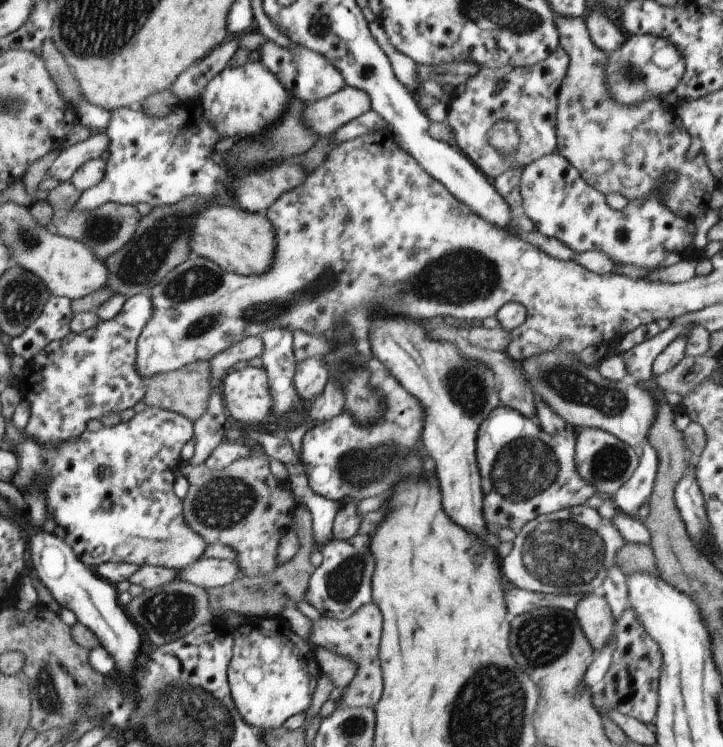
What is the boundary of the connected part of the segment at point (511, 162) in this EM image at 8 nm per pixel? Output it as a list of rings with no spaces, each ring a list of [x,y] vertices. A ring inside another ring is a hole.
[[[559,46],[556,48],[546,60],[540,62],[539,64],[533,65],[532,67],[504,67],[504,68],[489,68],[489,67],[482,67],[480,68],[478,74],[473,78],[470,78],[467,82],[460,84],[458,87],[453,89],[453,92],[449,96],[448,106],[447,106],[447,114],[448,118],[446,118],[445,123],[451,129],[453,133],[453,142],[454,146],[459,149],[470,161],[473,163],[485,176],[488,180],[494,180],[498,176],[501,176],[504,172],[507,172],[509,169],[518,169],[524,168],[524,166],[528,165],[530,162],[541,158],[542,156],[548,155],[552,153],[557,148],[557,133],[556,133],[556,124],[557,124],[557,109],[558,109],[558,94],[561,85],[563,84],[564,78],[566,77],[568,68],[569,68],[570,58],[568,54]],[[505,79],[507,84],[500,90],[497,90],[497,83],[501,80]],[[501,121],[509,121],[515,125],[516,133],[519,137],[519,144],[517,148],[511,152],[511,154],[500,153],[494,146],[490,145],[487,133],[490,131],[490,128]]]

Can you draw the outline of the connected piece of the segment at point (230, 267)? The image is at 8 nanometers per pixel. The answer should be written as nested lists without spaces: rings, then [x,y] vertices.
[[[212,205],[193,218],[191,252],[209,259],[223,271],[260,275],[269,269],[275,254],[275,233],[264,213],[250,213],[228,205]]]

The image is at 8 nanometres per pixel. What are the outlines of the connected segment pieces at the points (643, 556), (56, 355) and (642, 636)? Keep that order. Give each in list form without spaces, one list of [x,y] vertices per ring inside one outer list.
[[[626,543],[616,555],[616,563],[626,578],[636,571],[656,573],[653,549],[648,543]]]
[[[150,292],[133,295],[126,298],[121,312],[115,319],[101,321],[99,327],[79,334],[70,332],[62,340],[50,342],[30,362],[27,362],[23,373],[17,376],[18,385],[21,385],[21,398],[31,407],[31,416],[24,434],[35,437],[40,445],[48,449],[59,447],[60,443],[78,439],[84,433],[86,422],[90,418],[100,418],[108,412],[119,414],[144,400],[150,380],[143,378],[142,374],[137,374],[139,371],[136,368],[137,339],[152,314]]]
[[[630,606],[616,623],[614,630],[617,632],[617,648],[603,679],[602,692],[605,702],[619,713],[633,717],[642,723],[653,724],[658,705],[660,670],[663,664],[660,648],[648,636]]]

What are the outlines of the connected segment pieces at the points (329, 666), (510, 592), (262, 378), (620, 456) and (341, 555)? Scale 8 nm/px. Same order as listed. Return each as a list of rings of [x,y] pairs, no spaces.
[[[319,646],[315,648],[315,656],[321,671],[332,678],[336,687],[348,687],[352,683],[357,672],[355,661]]]
[[[508,583],[504,586],[504,601],[508,608],[508,616],[525,614],[543,607],[555,607],[575,611],[576,604],[583,596],[580,595],[556,595],[553,593],[536,593],[517,588]]]
[[[247,367],[231,370],[224,375],[220,394],[225,408],[234,420],[245,424],[259,424],[270,419],[271,393],[267,373],[262,368]]]
[[[586,428],[576,432],[575,466],[578,475],[588,482],[602,497],[613,498],[628,483],[639,466],[635,448],[621,442],[608,432],[598,428]]]
[[[356,534],[349,540],[339,540],[330,537],[325,543],[319,543],[314,540],[313,552],[317,551],[324,557],[324,562],[310,578],[305,601],[310,606],[314,607],[320,615],[324,617],[331,617],[335,620],[348,619],[354,612],[357,612],[362,606],[373,603],[371,581],[373,573],[375,572],[375,561],[373,553],[371,552],[372,535]]]

